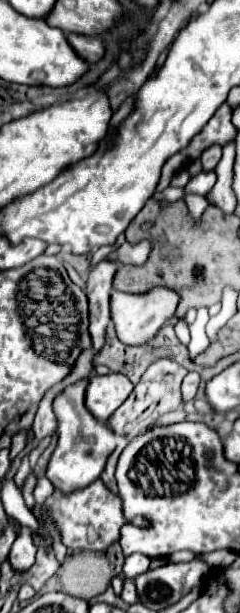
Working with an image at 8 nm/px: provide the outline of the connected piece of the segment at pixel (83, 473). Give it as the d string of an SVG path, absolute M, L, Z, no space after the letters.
M90 376L64 388L64 392L60 392L52 402L52 410L54 410L54 416L58 422L58 428L56 428L58 430L58 444L48 460L46 478L54 484L54 488L58 488L62 492L78 490L78 488L88 486L90 482L98 480L104 466L106 466L108 456L116 448L116 438L114 438L112 428L106 426L106 422L96 420L84 404L88 380L90 380Z

